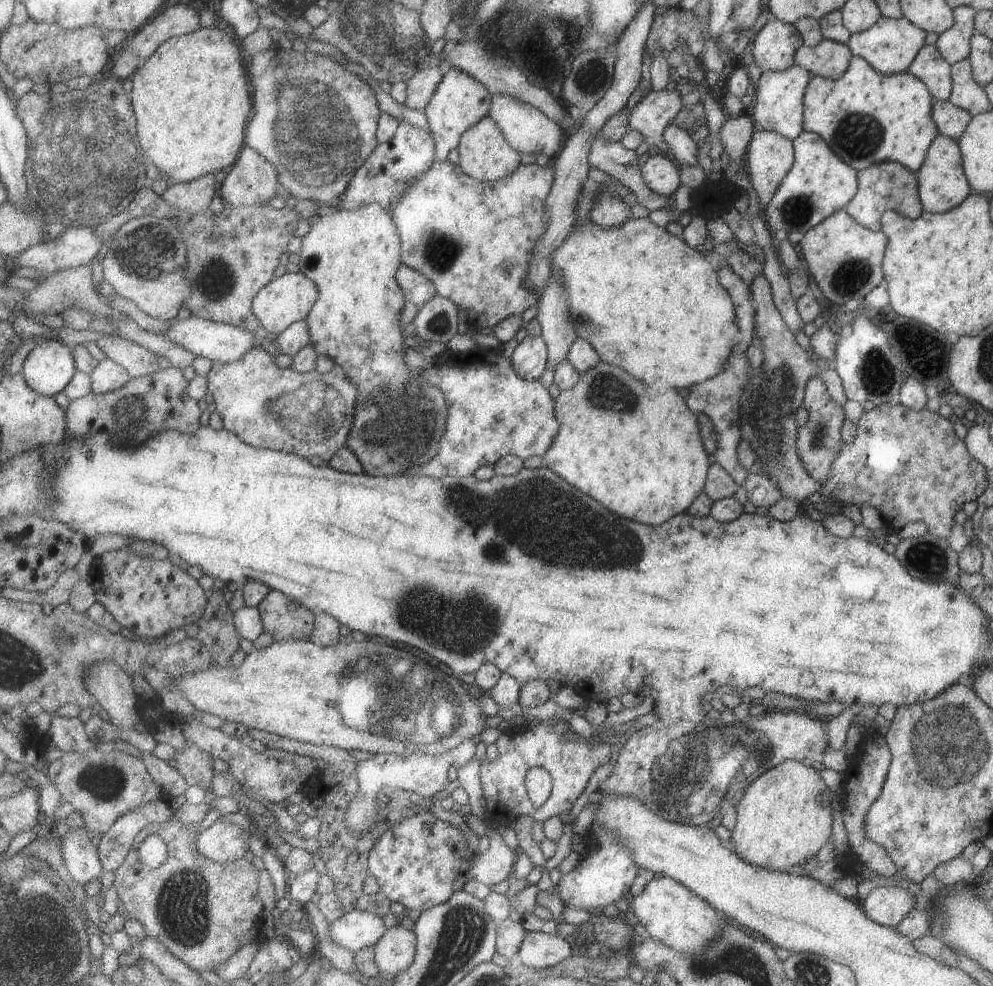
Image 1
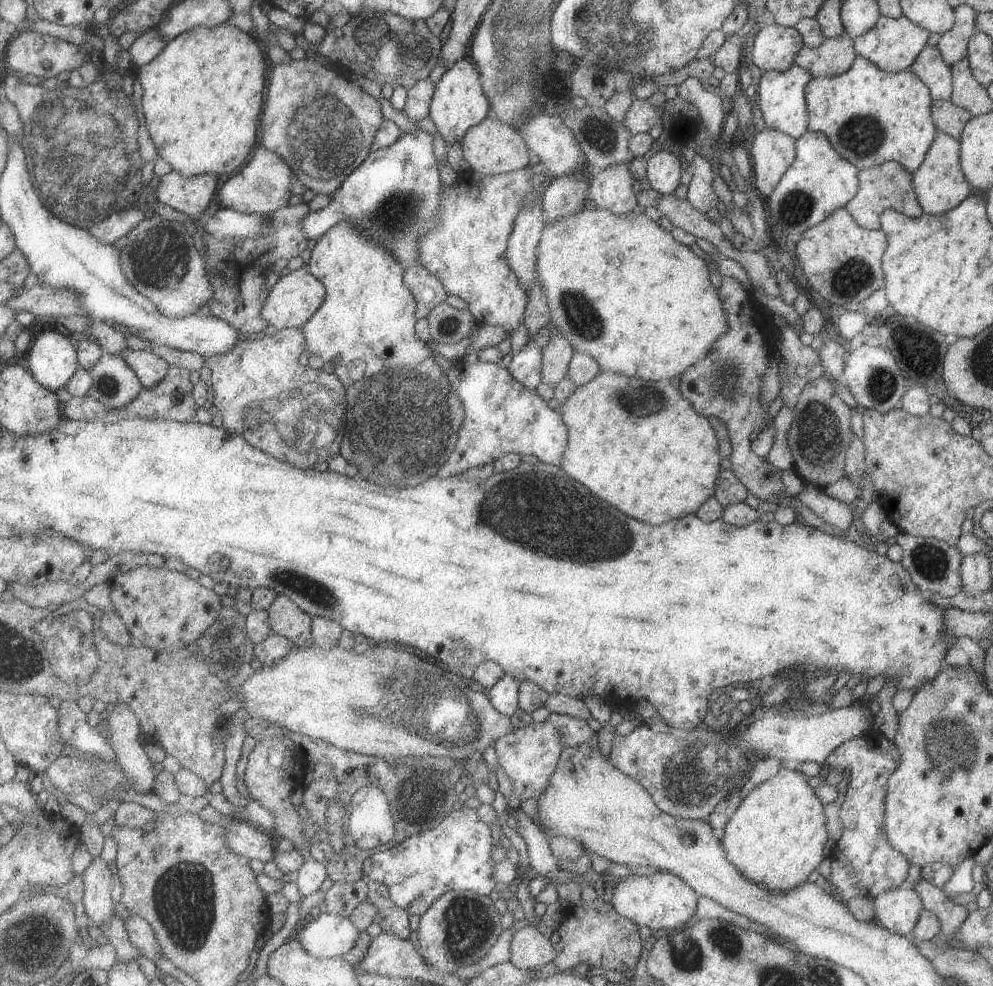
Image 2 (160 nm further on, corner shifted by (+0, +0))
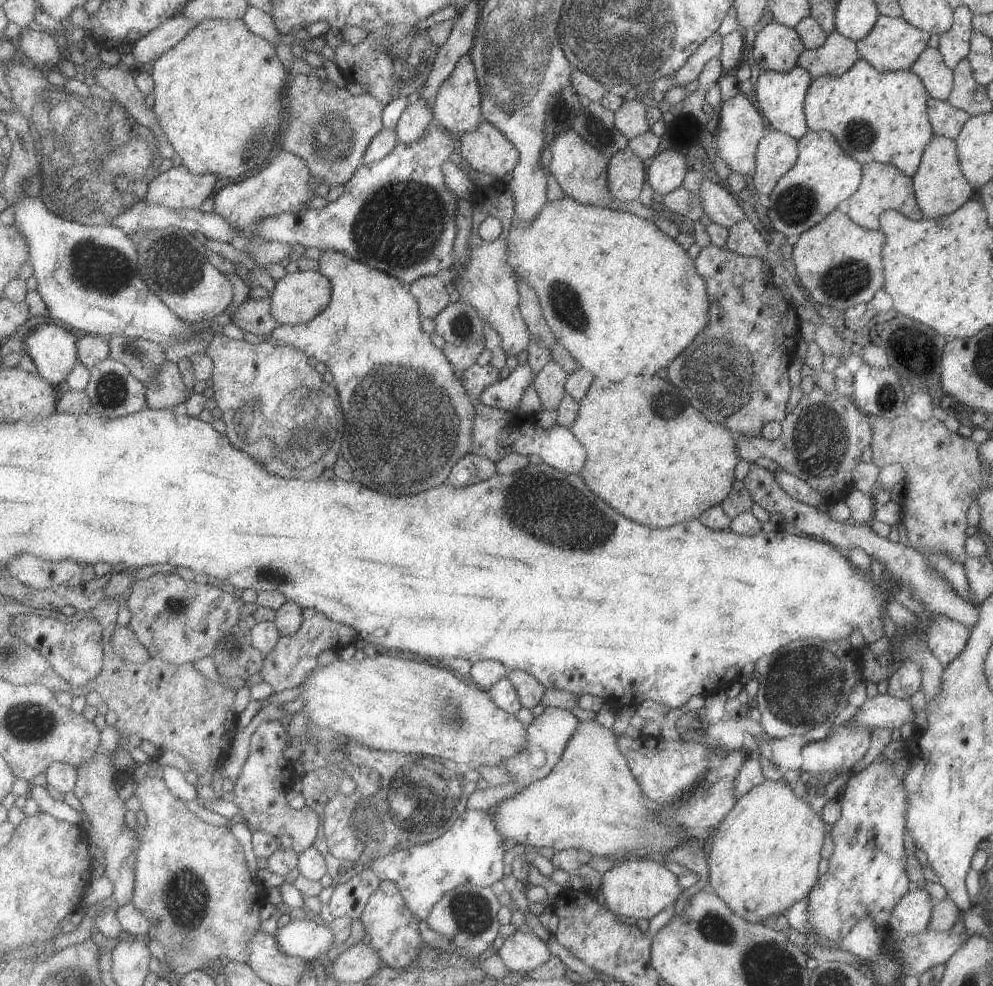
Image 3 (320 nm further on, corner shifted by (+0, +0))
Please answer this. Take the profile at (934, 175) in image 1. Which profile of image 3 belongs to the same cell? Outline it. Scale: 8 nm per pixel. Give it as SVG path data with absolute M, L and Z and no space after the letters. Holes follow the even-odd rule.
M932 136L932 140L926 144L926 148L923 150L917 172L912 177L912 188L922 217L940 217L952 214L959 206L970 200L974 190L961 173L956 143L953 139L945 136Z

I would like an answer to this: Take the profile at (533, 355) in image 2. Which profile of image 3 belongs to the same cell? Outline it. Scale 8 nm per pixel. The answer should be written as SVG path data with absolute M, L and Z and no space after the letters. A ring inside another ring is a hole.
M528 363L517 364L505 380L489 385L488 389L479 396L479 400L487 407L501 410L515 410L525 388L533 382L535 372Z

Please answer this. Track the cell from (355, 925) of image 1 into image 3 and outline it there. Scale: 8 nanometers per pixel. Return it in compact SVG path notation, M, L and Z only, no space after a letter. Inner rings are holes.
M318 918L280 923L275 936L285 954L307 961L327 955L337 942L333 928Z

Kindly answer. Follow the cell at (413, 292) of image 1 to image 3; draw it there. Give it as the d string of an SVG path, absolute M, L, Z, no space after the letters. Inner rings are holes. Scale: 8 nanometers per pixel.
M425 276L413 282L409 290L419 300L420 315L424 318L435 320L437 314L449 307L451 289L446 278Z

